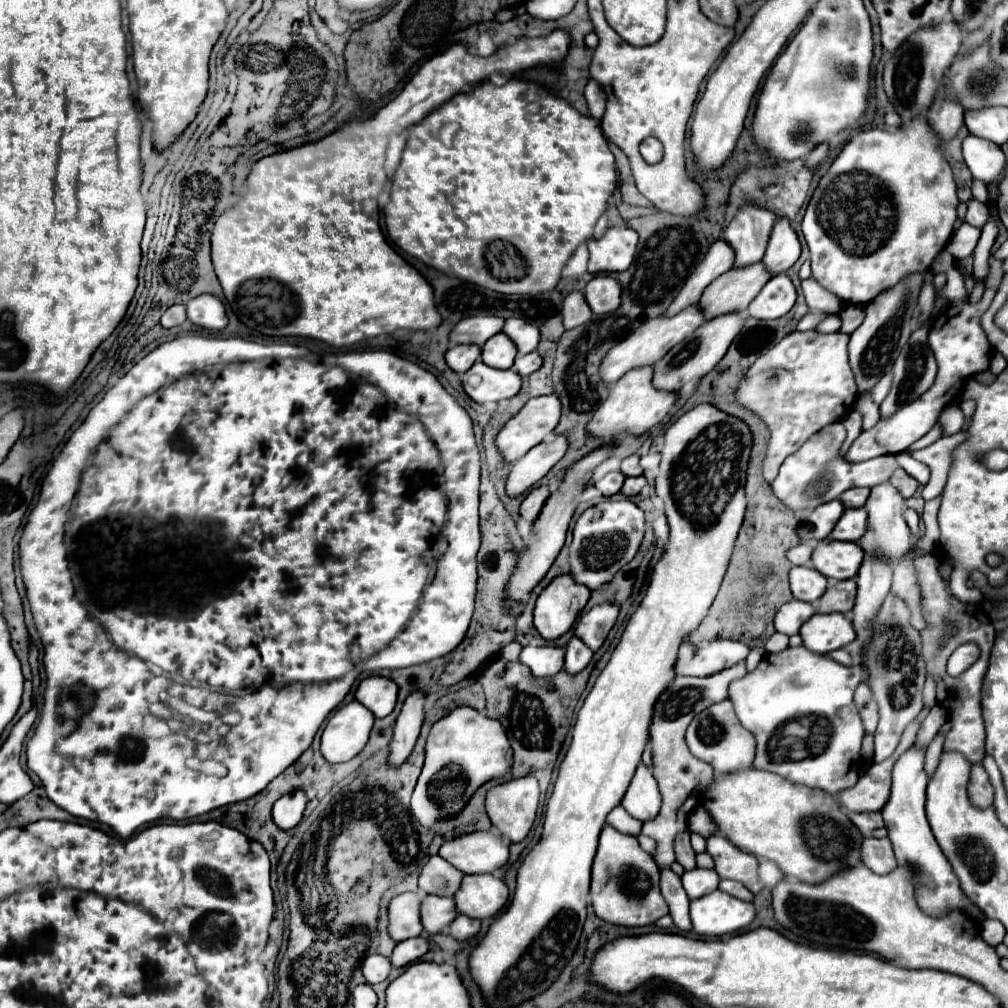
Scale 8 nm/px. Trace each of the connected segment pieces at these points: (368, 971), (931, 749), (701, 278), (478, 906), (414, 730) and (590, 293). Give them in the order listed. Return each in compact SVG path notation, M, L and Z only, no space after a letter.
M375 954L375 956L369 956L365 962L363 962L363 976L365 976L365 980L367 980L367 984L379 984L379 982L383 982L387 976L389 976L389 972L391 972L391 964L389 964L389 958L385 958L385 956L379 956L379 954Z
M940 732L937 733L935 738L926 749L924 769L929 778L934 774L938 766L943 750L944 739L945 738L943 734L941 734Z
M717 240L715 244L711 244L709 252L705 254L703 262L691 272L691 276L687 278L687 282L683 284L683 288L679 290L679 294L675 296L675 300L671 302L671 306L667 308L667 314L673 316L679 310L699 302L703 290L715 280L719 278L723 272L733 268L733 250L731 246L727 246L727 242Z
M491 874L465 876L459 892L455 894L459 914L485 920L493 918L509 900L509 890L503 880Z
M413 692L405 700L403 710L401 710L395 730L393 730L393 740L389 744L387 764L391 768L399 768L411 756L411 750L415 748L415 742L417 742L419 730L421 730L421 722L423 722L423 704L425 704L425 696L419 692Z
M599 274L587 284L585 298L595 314L609 314L615 312L621 304L621 286L615 278Z

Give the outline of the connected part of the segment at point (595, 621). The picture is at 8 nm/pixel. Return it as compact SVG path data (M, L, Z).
M599 604L591 608L587 614L581 616L575 628L575 636L581 638L593 652L597 652L603 646L609 630L613 628L617 614L619 614L617 604Z

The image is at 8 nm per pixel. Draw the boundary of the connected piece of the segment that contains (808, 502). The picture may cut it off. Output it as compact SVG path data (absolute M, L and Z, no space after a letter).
M833 422L831 426L819 430L819 434L813 434L809 442L805 442L795 454L787 456L785 462L781 464L779 476L771 484L777 498L791 508L815 508L823 502L839 498L839 494L849 488L855 486L873 488L885 482L897 468L893 454L871 458L867 462L847 462L847 458L839 454L843 442L845 442L845 426L841 422Z

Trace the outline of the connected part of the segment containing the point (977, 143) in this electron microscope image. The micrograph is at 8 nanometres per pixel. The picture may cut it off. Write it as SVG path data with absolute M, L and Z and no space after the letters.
M971 134L963 140L963 158L973 178L983 180L985 184L993 182L1005 168L1005 154L1001 146Z

